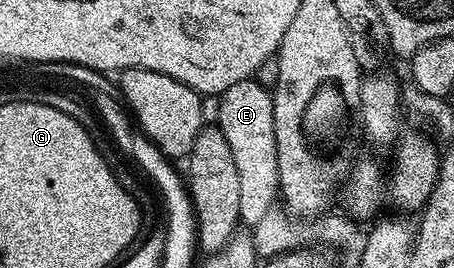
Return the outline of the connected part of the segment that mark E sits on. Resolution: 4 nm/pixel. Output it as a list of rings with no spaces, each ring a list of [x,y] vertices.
[[[249,78],[240,80],[220,96],[217,127],[224,133],[235,158],[235,167],[239,172],[239,211],[240,222],[247,227],[257,225],[264,215],[274,210],[275,199],[278,200],[280,185],[278,183],[278,147],[275,145],[273,98],[270,90],[258,80]]]

